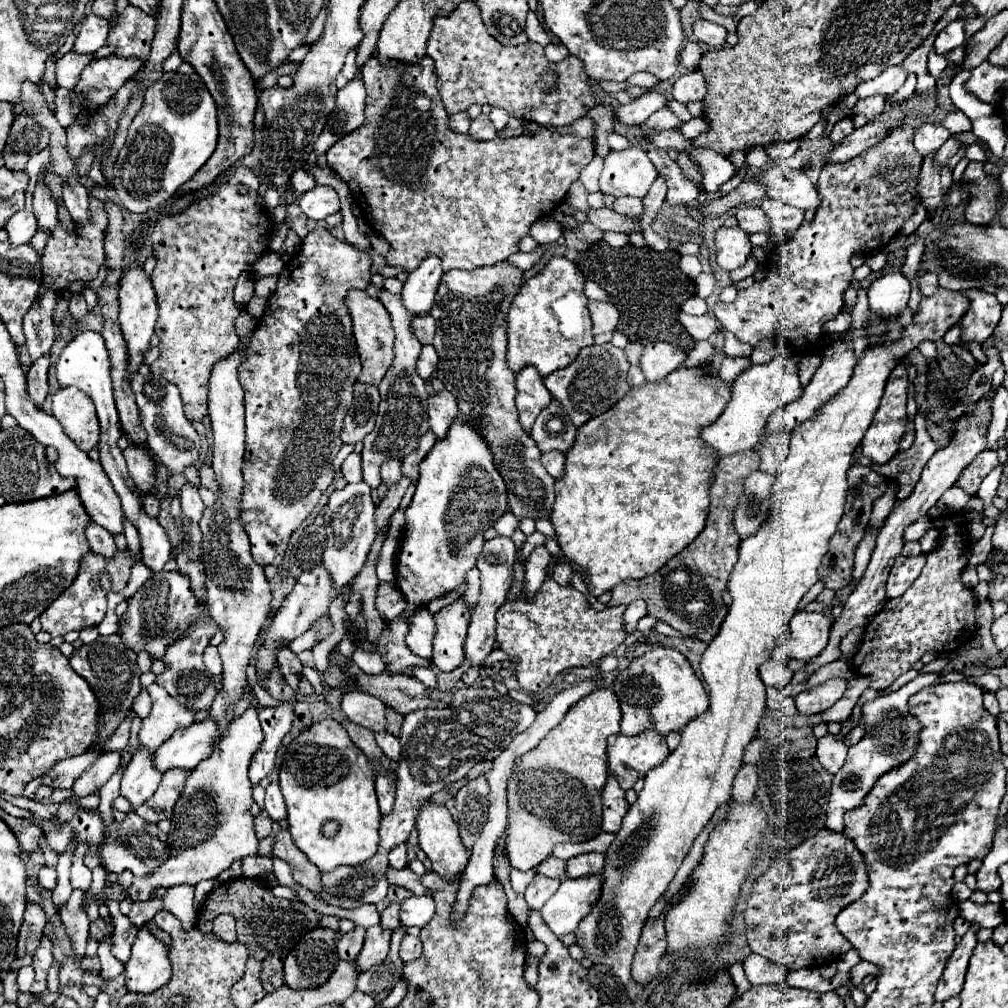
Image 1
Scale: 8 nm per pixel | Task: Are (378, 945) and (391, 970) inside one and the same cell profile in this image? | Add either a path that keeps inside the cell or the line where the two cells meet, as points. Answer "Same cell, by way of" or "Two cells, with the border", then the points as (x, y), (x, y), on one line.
Two cells, with the border (359, 974), (370, 970), (377, 964), (381, 964), (387, 957), (390, 950), (391, 933)

